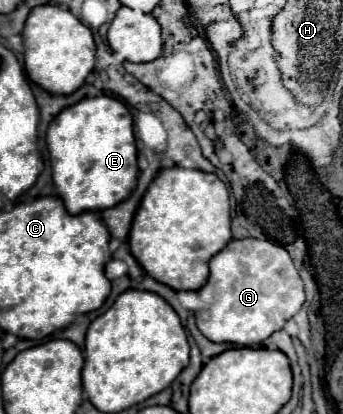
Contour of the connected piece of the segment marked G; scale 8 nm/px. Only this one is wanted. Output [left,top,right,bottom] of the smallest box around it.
[195,238,305,346]

